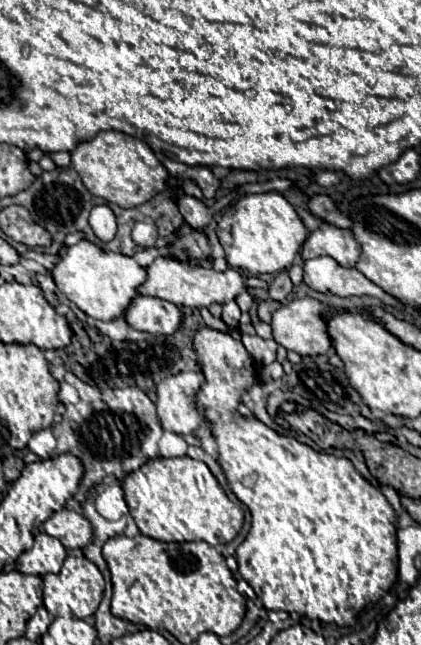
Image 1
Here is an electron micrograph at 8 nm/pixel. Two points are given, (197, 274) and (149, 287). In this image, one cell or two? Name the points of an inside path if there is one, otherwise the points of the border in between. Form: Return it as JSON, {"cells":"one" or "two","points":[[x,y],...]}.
{"cells":"one","points":[[184,274]]}

